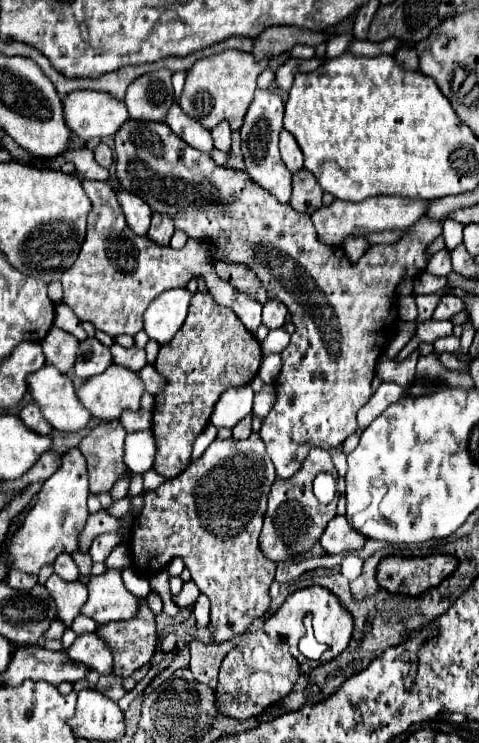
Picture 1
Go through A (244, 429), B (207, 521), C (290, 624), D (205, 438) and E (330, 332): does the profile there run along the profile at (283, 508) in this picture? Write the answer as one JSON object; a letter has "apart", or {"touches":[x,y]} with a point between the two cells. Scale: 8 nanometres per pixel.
{"A":"apart","B":{"touches":[262,526]},"C":"apart","D":"apart","E":{"touches":[303,461]}}

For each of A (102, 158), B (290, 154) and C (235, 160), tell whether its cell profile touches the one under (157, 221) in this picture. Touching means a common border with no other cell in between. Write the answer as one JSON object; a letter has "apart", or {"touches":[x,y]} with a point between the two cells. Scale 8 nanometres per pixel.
{"A":"apart","B":"apart","C":"apart"}

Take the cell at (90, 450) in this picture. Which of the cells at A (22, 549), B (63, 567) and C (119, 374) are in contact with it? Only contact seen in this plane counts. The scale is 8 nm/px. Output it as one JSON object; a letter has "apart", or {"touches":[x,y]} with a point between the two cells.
{"A":{"touches":[87,468]},"B":"apart","C":{"touches":[109,421]}}

